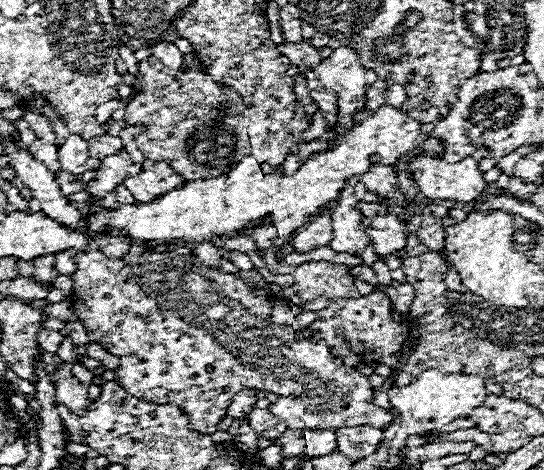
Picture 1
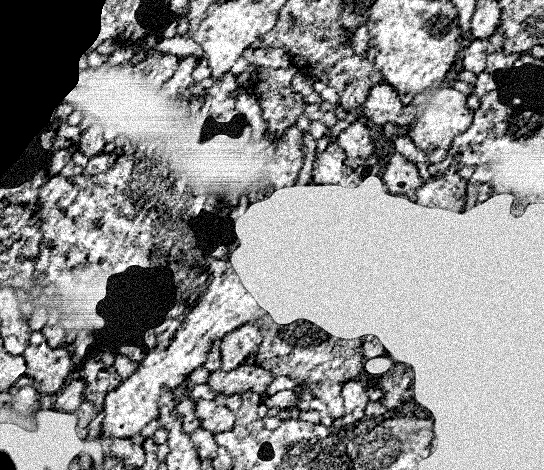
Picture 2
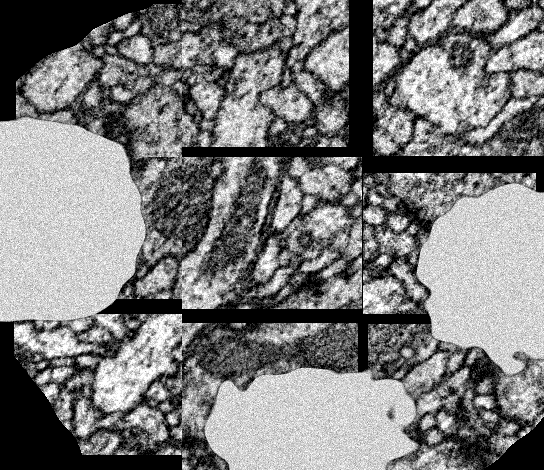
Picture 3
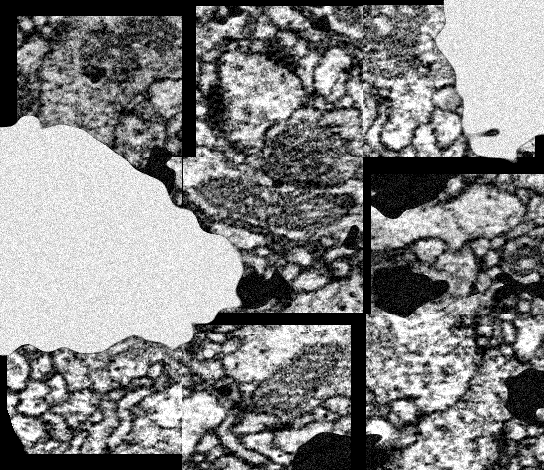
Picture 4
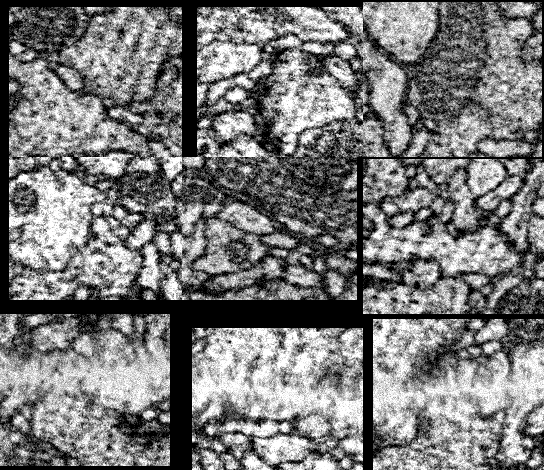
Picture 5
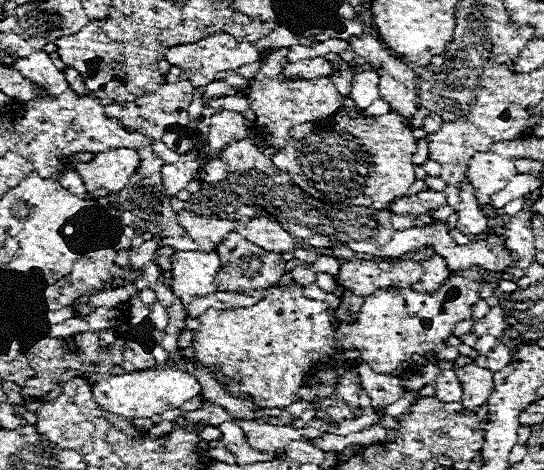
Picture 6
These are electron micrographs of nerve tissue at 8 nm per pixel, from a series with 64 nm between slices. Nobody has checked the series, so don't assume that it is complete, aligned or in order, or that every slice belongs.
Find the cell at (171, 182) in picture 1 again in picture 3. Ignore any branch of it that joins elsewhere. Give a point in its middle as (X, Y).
(161, 277)

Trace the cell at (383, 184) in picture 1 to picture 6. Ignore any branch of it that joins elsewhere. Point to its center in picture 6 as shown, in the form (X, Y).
(176, 177)

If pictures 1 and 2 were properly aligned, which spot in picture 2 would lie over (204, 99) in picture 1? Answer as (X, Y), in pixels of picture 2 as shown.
(342, 347)

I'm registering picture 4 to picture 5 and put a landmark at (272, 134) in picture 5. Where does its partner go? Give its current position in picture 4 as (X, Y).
(236, 143)

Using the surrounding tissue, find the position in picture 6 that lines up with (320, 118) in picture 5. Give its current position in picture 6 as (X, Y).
(311, 112)

